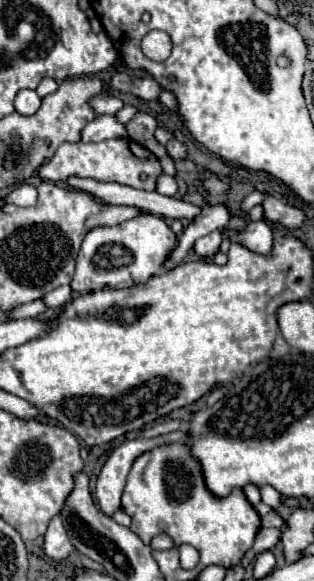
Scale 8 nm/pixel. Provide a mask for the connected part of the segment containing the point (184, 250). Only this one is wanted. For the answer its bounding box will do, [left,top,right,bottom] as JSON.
[163,205,231,269]

